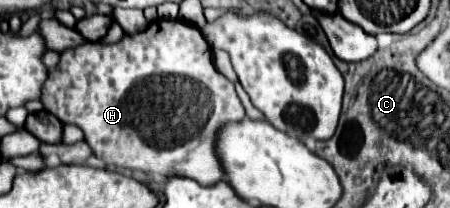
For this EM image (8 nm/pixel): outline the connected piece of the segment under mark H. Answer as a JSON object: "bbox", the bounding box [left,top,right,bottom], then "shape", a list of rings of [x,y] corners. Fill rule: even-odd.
{"bbox":[39,19,245,185],"shape":[[[155,19],[147,25],[145,33],[123,37],[115,45],[87,41],[85,45],[77,45],[77,49],[65,49],[59,55],[59,63],[47,69],[47,73],[49,77],[39,97],[45,111],[61,123],[81,127],[85,143],[105,163],[129,171],[189,177],[201,185],[215,185],[223,179],[225,173],[213,149],[217,129],[221,123],[241,121],[245,109],[235,93],[235,85],[215,69],[209,43],[195,25],[183,19]]]}

